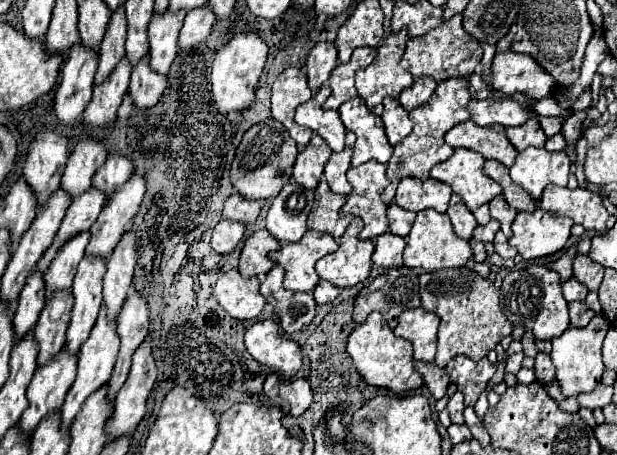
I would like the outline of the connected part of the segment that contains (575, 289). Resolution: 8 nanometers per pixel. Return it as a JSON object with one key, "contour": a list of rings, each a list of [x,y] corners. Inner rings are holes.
{"contour":[[[569,278],[569,280],[563,284],[563,296],[567,298],[567,302],[573,302],[573,300],[585,302],[587,292],[589,292],[587,286],[583,286],[577,278]]]}

